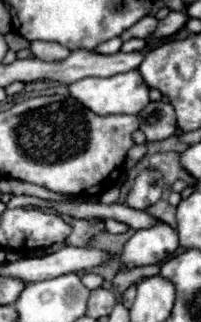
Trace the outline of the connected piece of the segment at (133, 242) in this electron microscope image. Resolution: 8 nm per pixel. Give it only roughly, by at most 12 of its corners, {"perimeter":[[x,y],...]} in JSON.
{"perimeter":[[158,220],[134,232],[122,264],[160,264],[178,246],[178,232]]}

